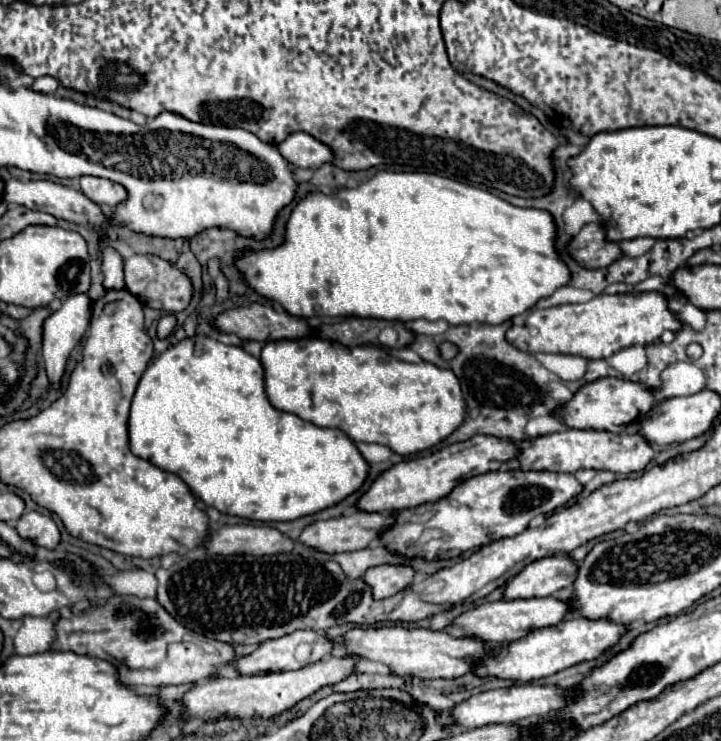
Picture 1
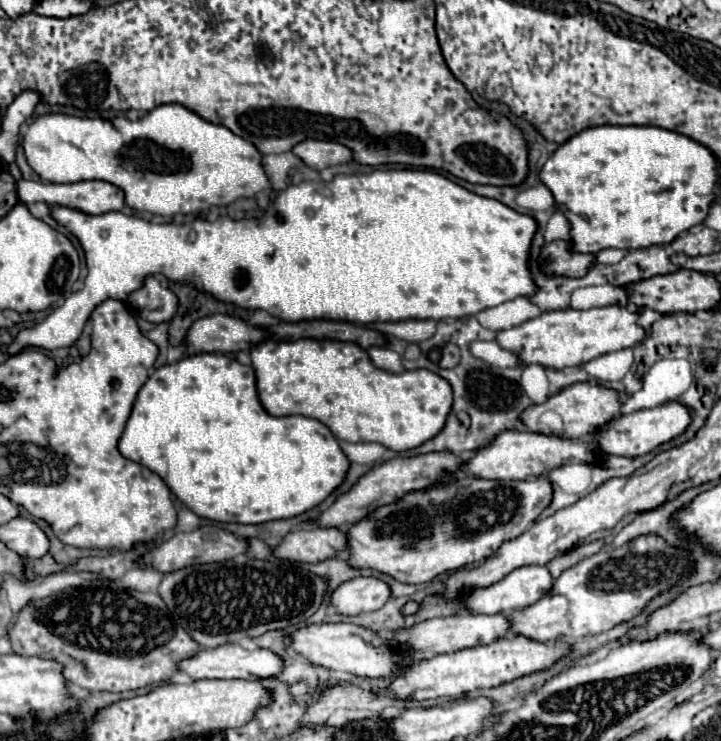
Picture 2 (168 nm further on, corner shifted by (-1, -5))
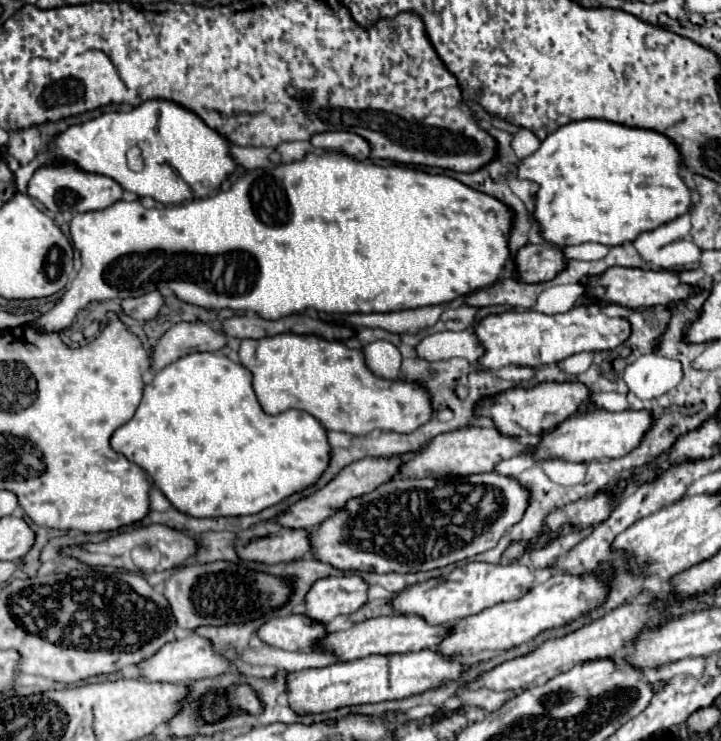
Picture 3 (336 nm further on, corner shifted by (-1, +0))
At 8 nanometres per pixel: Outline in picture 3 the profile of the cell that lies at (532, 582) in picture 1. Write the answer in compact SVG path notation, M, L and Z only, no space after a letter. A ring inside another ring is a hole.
M466 563L464 569L456 569L452 573L452 579L442 581L438 587L434 587L434 581L418 583L414 587L404 589L402 593L392 599L392 607L404 615L420 615L430 625L440 623L456 623L460 619L466 619L470 615L476 615L488 607L494 607L502 601L514 601L526 595L530 587L534 585L534 573L530 567L522 563L510 563L510 565L486 565L486 563Z

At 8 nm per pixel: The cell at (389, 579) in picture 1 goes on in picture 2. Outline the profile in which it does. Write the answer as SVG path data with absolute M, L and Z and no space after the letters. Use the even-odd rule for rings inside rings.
M354 578L340 584L332 596L330 604L342 616L358 616L366 612L380 610L390 598L390 588L378 578Z

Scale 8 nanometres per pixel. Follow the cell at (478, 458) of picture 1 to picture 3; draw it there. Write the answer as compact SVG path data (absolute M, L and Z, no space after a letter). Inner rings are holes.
M366 457L362 461L356 461L348 467L344 467L336 479L332 479L324 489L312 493L310 497L294 503L286 513L282 513L276 521L282 523L284 527L290 527L290 529L306 529L310 531L312 527L318 527L322 521L326 521L328 517L332 517L334 513L338 513L340 509L346 507L346 503L350 499L358 499L366 493L372 493L374 489L378 489L382 483L388 483L392 481L400 469L404 465L404 459L402 457L388 457L388 459L376 459L376 457Z

